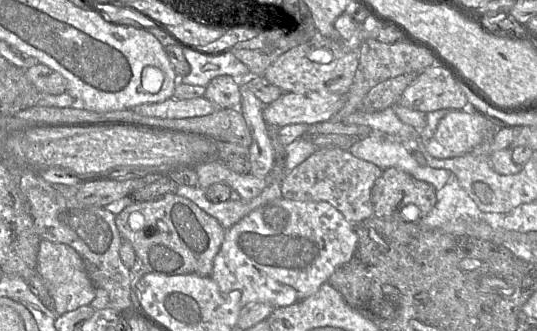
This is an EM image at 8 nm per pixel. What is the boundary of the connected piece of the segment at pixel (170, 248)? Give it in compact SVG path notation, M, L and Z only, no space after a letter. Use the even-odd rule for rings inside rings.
M174 193L147 202L133 202L116 215L116 226L122 237L131 243L137 258L145 266L147 273L166 276L194 274L200 277L211 277L213 263L225 238L226 231L218 220L193 201Z

